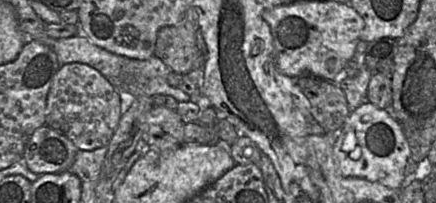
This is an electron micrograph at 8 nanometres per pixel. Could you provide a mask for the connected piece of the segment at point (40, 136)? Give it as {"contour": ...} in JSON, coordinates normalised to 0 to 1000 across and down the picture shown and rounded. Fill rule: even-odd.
{"contour":[[[101,616],[69,670],[50,793],[87,862],[161,842],[179,739],[151,670]]]}

